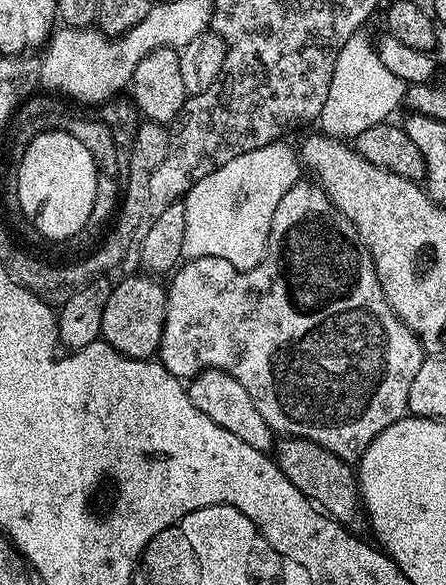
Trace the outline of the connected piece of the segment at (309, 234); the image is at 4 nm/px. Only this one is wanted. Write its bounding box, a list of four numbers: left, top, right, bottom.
[157,180,424,464]

